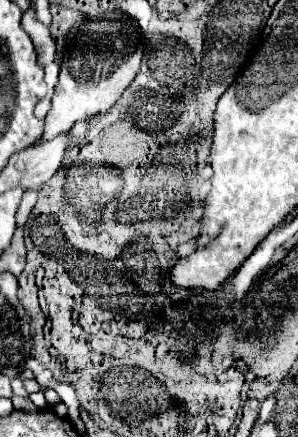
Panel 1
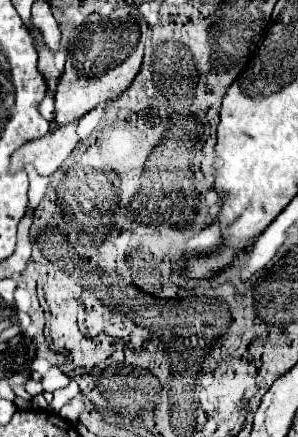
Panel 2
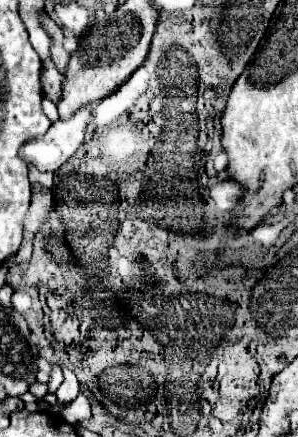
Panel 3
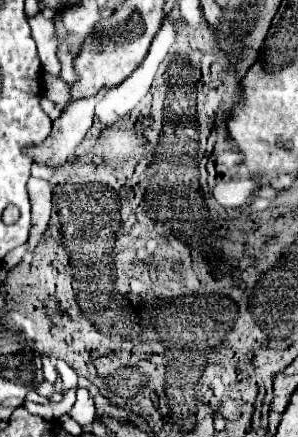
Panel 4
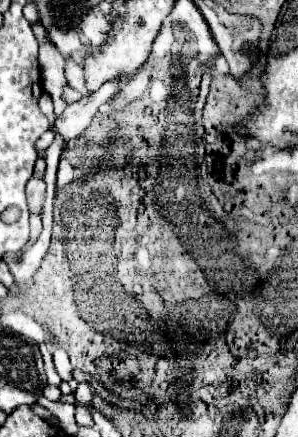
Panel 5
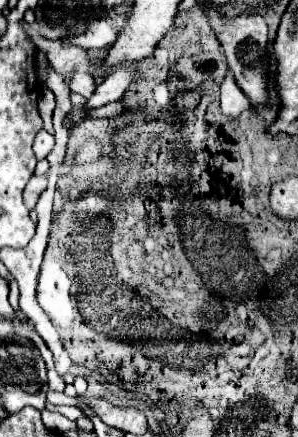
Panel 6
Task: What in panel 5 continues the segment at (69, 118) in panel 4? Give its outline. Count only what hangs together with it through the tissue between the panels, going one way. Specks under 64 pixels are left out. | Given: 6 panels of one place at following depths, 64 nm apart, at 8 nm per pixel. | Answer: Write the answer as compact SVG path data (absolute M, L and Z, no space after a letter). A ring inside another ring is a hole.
M118 78L108 80L108 82L102 84L100 90L96 90L94 94L78 100L78 102L74 102L74 104L70 104L70 106L62 112L62 116L56 120L54 132L58 132L58 134L64 138L66 144L68 144L70 140L78 138L78 136L88 128L88 124L90 124L90 120L94 118L96 110L98 110L102 104L106 104L110 98L114 98L114 96L118 94L120 84L122 84L122 78L120 78L120 81Z

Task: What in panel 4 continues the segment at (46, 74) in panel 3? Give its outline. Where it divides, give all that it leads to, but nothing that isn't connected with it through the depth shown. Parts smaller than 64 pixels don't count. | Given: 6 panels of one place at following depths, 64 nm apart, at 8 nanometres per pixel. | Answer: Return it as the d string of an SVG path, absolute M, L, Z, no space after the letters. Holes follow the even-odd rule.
M44 76L44 96L56 104L64 104L70 102L70 88L64 80L60 78L52 78L52 76Z

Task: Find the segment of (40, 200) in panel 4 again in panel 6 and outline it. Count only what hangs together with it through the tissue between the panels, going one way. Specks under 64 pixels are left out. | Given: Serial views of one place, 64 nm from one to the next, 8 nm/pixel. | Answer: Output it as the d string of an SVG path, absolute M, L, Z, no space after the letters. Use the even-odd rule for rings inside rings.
M42 174L42 176L32 176L30 182L26 184L24 188L24 204L32 210L36 206L36 200L38 196L46 190L46 184L48 184L48 174Z

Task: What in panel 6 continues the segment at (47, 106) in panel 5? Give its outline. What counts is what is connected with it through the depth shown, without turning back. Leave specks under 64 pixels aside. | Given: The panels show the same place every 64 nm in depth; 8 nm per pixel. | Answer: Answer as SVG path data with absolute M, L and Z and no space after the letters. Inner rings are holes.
M42 92L38 98L38 112L44 120L44 128L46 131L53 134L52 112L54 112L54 106L56 106L56 96L52 92Z

